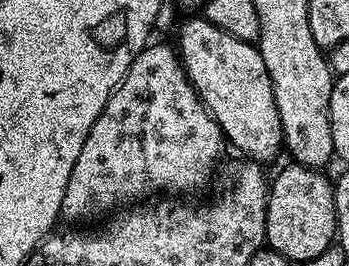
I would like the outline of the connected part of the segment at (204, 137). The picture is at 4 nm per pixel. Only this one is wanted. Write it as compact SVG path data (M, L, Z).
M156 42L148 44L138 53L136 60L132 60L124 80L112 92L108 104L104 104L96 124L92 124L92 132L88 132L88 140L84 140L80 156L76 156L72 176L64 192L63 219L90 218L100 213L102 206L118 206L121 202L134 204L149 199L146 197L157 190L171 190L174 193L171 195L186 196L182 194L189 190L202 190L209 184L222 158L222 149L227 149L228 143L220 124L194 91L177 49L173 45Z

